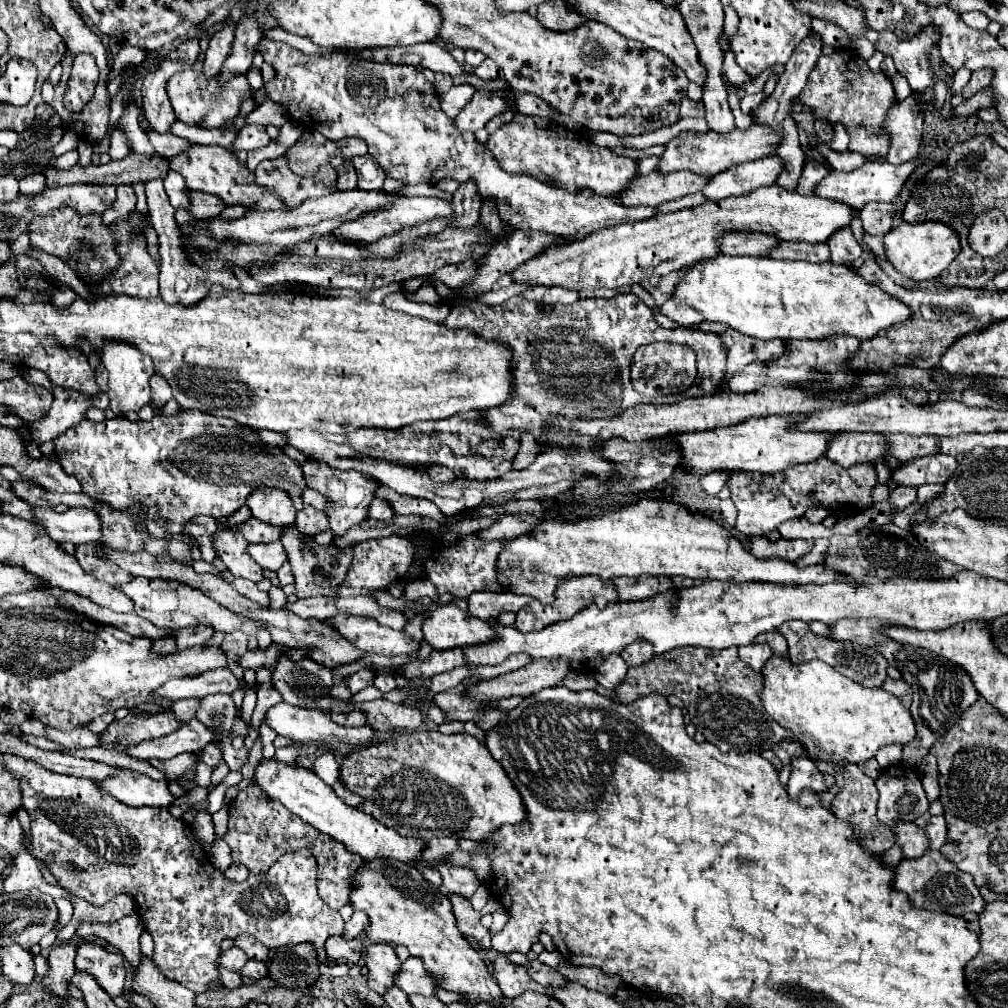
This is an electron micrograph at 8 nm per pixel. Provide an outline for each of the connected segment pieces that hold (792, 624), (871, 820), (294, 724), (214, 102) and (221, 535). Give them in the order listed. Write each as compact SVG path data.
M800 620L784 622L782 626L778 626L778 632L784 634L786 640L788 640L788 656L790 656L790 660L794 664L802 664L802 662L810 662L810 660L818 658L822 662L828 662L840 674L852 678L854 682L858 682L858 684L862 684L866 688L878 688L886 680L886 666L888 666L888 662L876 650L870 650L870 648L854 644L854 642L836 642L832 638L818 636L818 634L814 634L810 630L810 626L806 622L800 622Z
M842 762L840 766L834 768L834 778L836 778L836 786L842 788L836 798L832 800L832 812L836 818L840 820L846 820L854 826L854 834L860 836L858 842L864 850L872 852L872 854L882 854L886 852L890 846L896 844L894 840L894 834L892 830L878 822L876 818L876 802L878 802L878 790L876 790L876 784L870 776L866 776L856 764L850 764L850 762Z
M280 702L276 706L272 706L266 716L264 716L264 722L276 730L280 736L284 738L290 738L294 742L346 742L346 744L364 744L364 742L372 742L376 740L374 736L374 730L370 726L362 726L362 728L346 728L346 726L338 726L330 720L328 714L322 714L318 710L304 710L304 708L298 708L298 706L290 706L286 702Z
M184 70L184 72L174 74L168 80L166 92L168 92L168 98L172 102L172 108L178 116L178 120L182 120L190 126L194 122L202 122L202 126L206 126L206 128L220 128L224 122L230 122L234 116L238 116L242 102L250 98L250 84L248 84L246 76L240 74L238 78L232 78L226 86L218 86L216 78L206 82L206 78L202 78L200 72Z
M220 530L212 536L212 546L216 556L226 564L226 568L240 578L248 578L252 582L262 580L262 568L246 554L248 542L234 530Z

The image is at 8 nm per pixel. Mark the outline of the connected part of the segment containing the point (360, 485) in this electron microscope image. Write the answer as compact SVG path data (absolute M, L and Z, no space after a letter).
M308 460L302 464L302 476L304 476L308 488L314 488L320 494L328 496L326 514L330 516L330 528L336 536L346 534L348 528L352 528L354 524L360 524L362 520L368 518L368 508L378 490L376 480L370 480L368 476L364 476L358 470L338 470L338 468L330 468L328 464L316 462L316 460Z

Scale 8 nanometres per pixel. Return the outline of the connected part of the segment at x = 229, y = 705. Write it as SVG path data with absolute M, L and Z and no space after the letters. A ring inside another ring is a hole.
M214 694L214 696L204 696L200 698L200 708L196 712L196 718L210 726L218 734L218 738L226 738L232 728L236 708L232 702L230 694Z

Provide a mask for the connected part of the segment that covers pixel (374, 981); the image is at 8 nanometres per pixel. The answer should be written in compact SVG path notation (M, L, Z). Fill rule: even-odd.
M386 942L370 944L364 952L364 964L370 970L368 988L384 994L392 986L392 976L400 968L400 960L394 954L394 948Z

